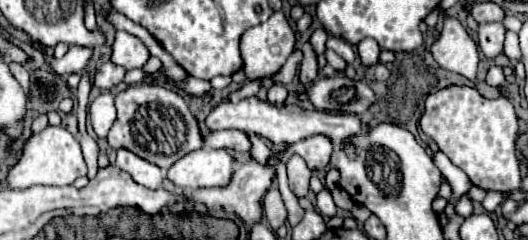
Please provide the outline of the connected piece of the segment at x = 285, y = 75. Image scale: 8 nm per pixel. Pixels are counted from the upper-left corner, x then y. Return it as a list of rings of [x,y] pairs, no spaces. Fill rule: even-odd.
[[[294,50],[290,54],[290,58],[286,60],[286,64],[280,68],[280,72],[270,76],[270,80],[278,82],[278,84],[290,84],[294,80],[294,76],[296,76],[296,70],[298,70],[300,62],[302,62],[302,50]]]

